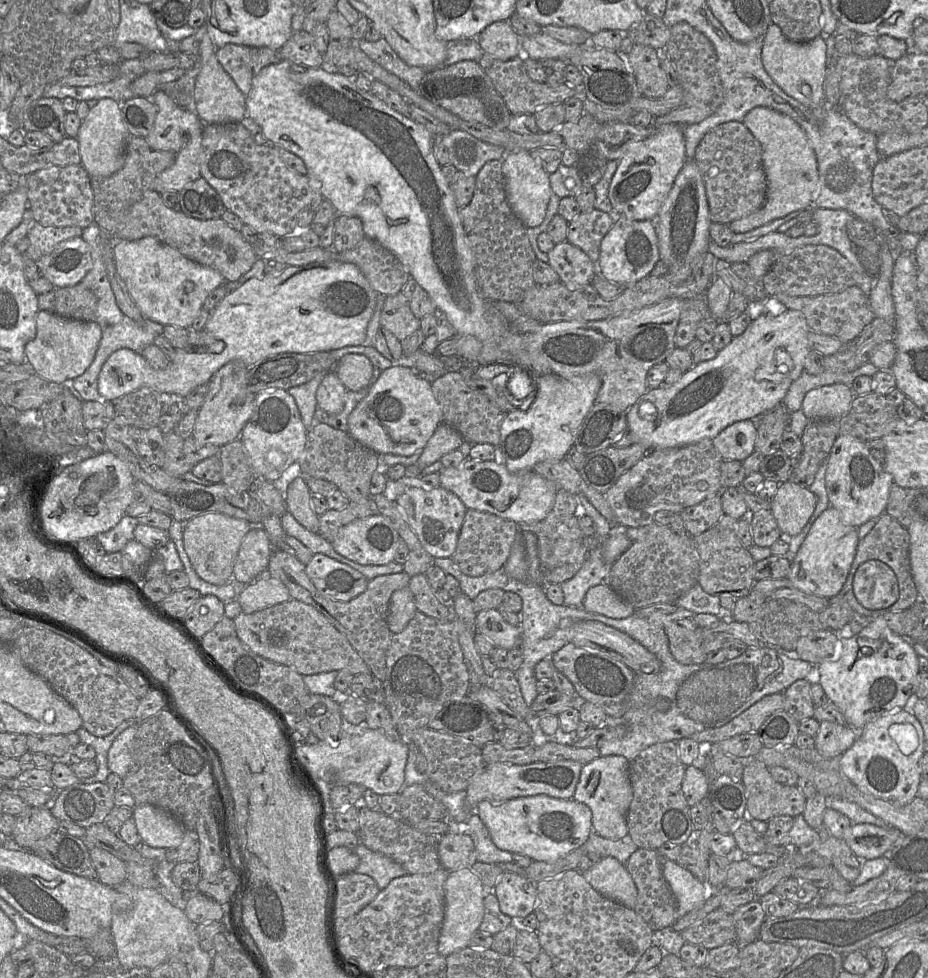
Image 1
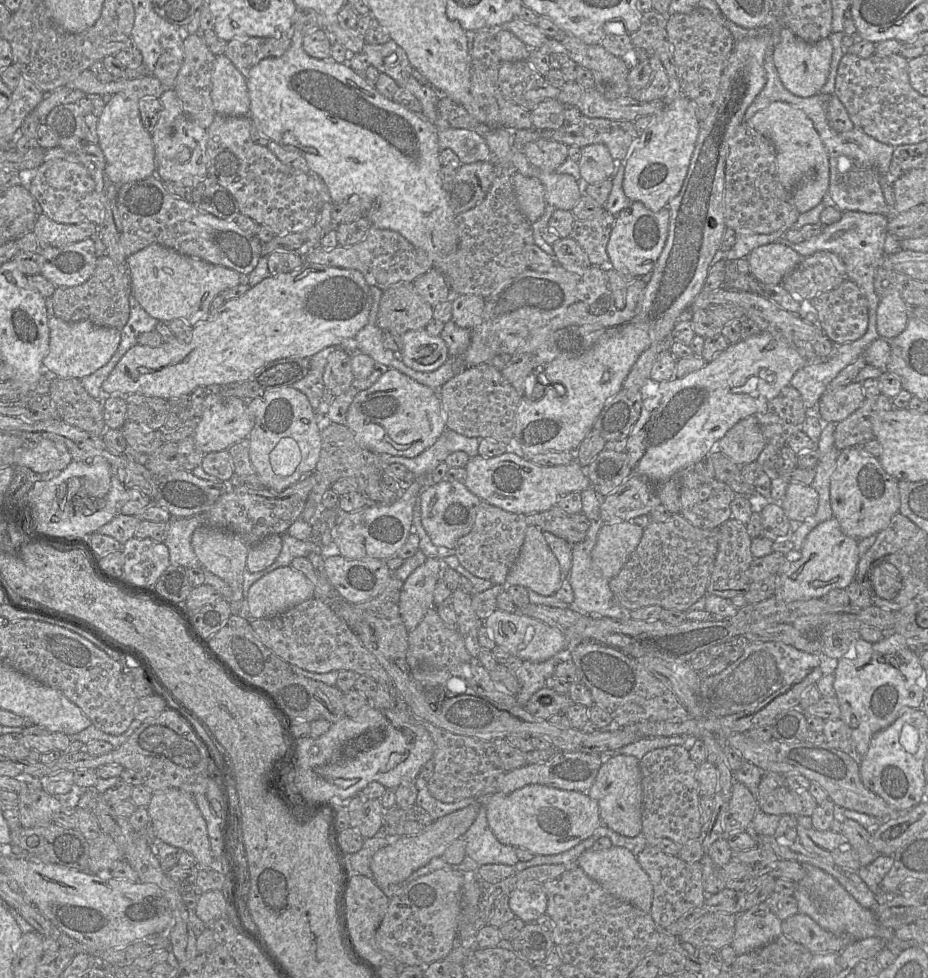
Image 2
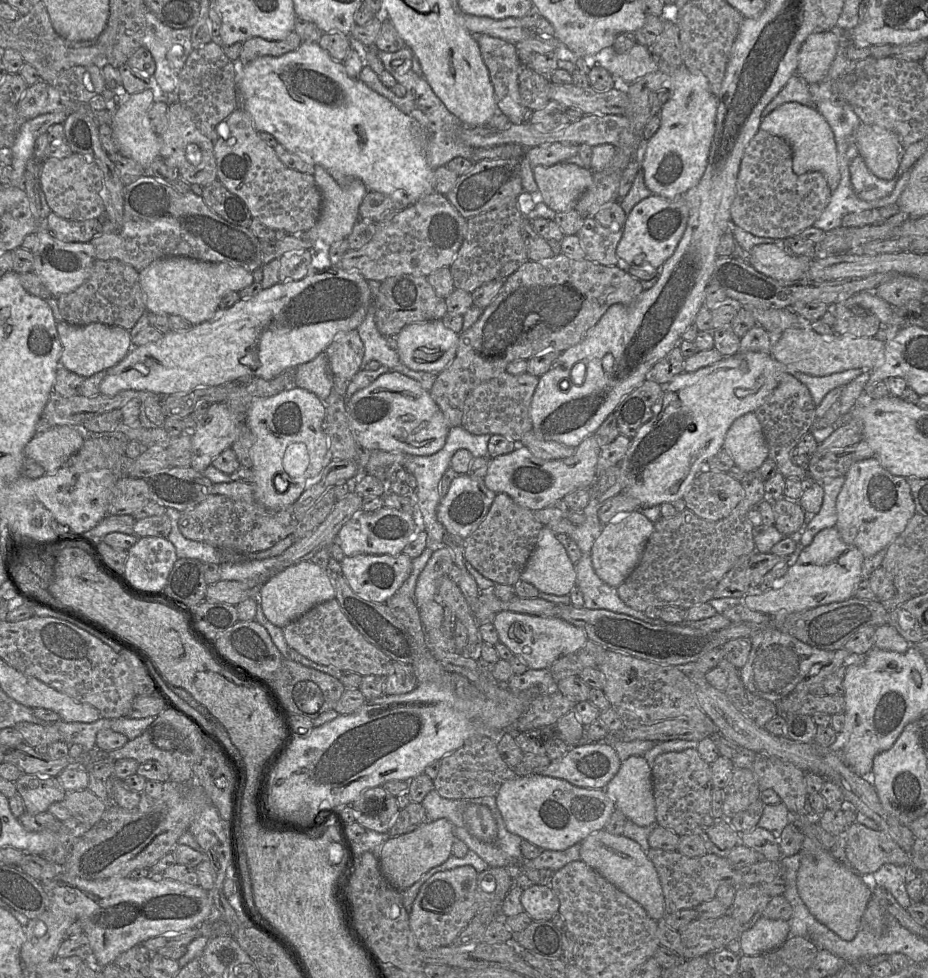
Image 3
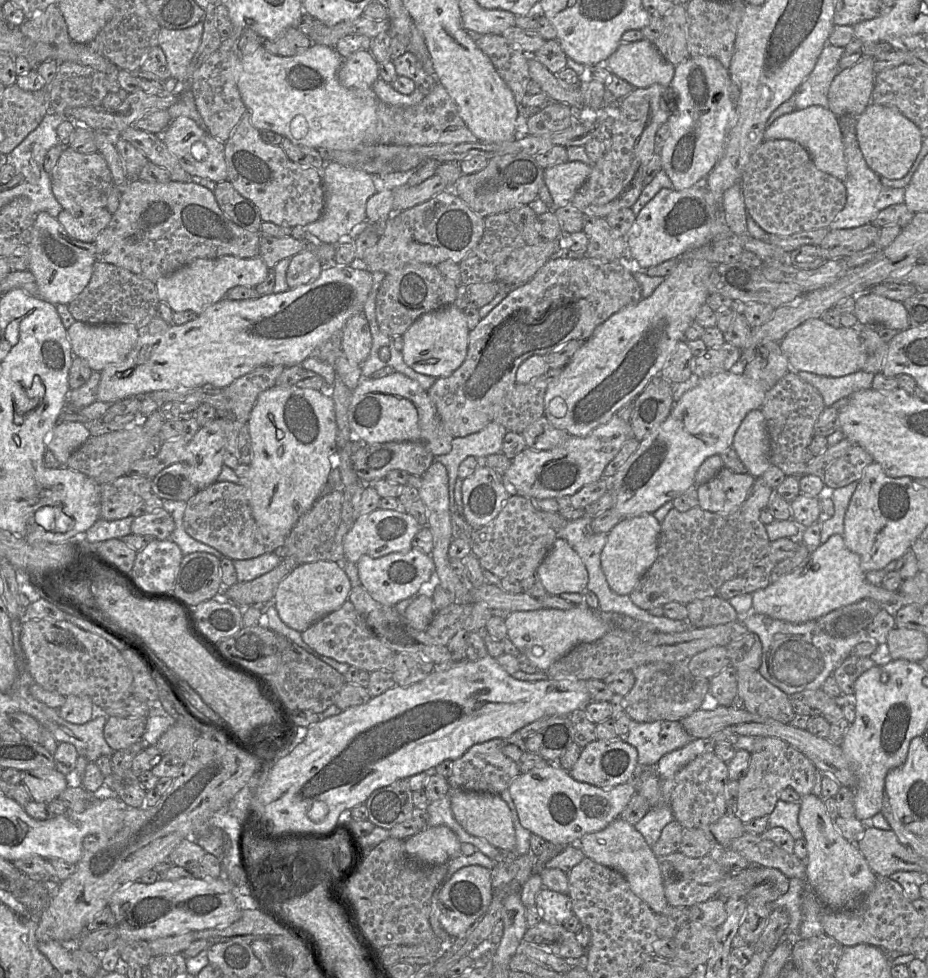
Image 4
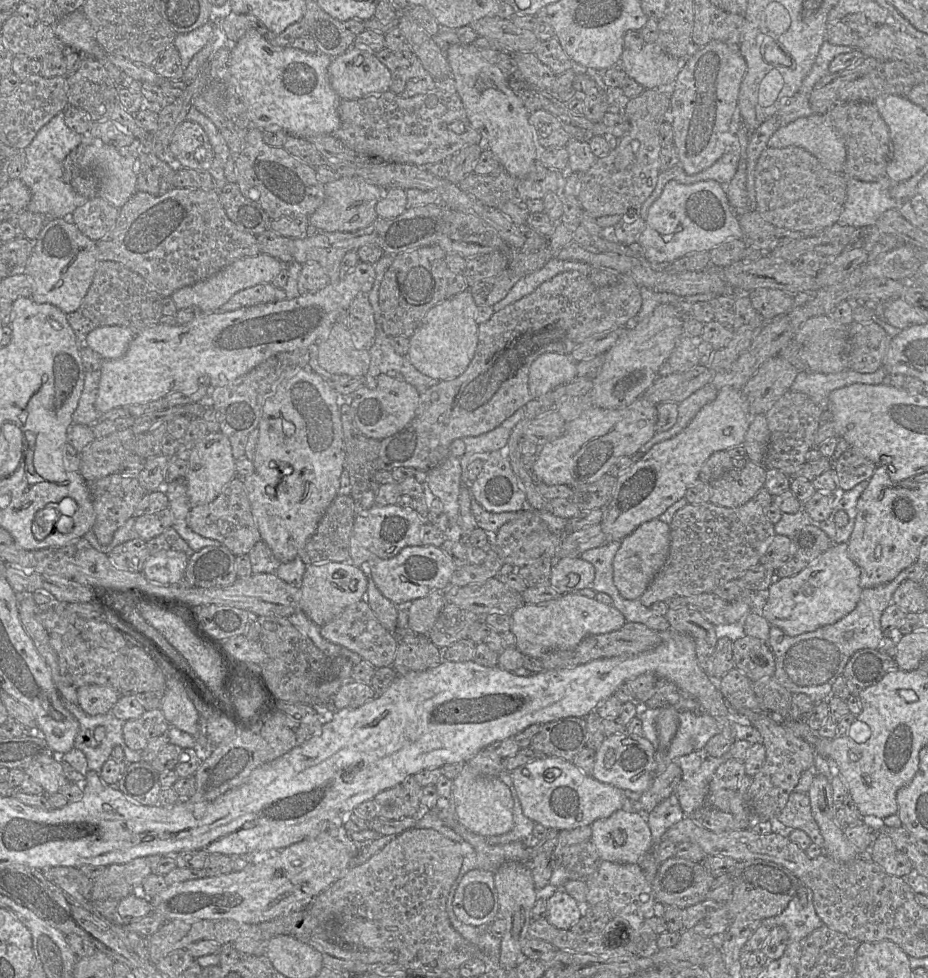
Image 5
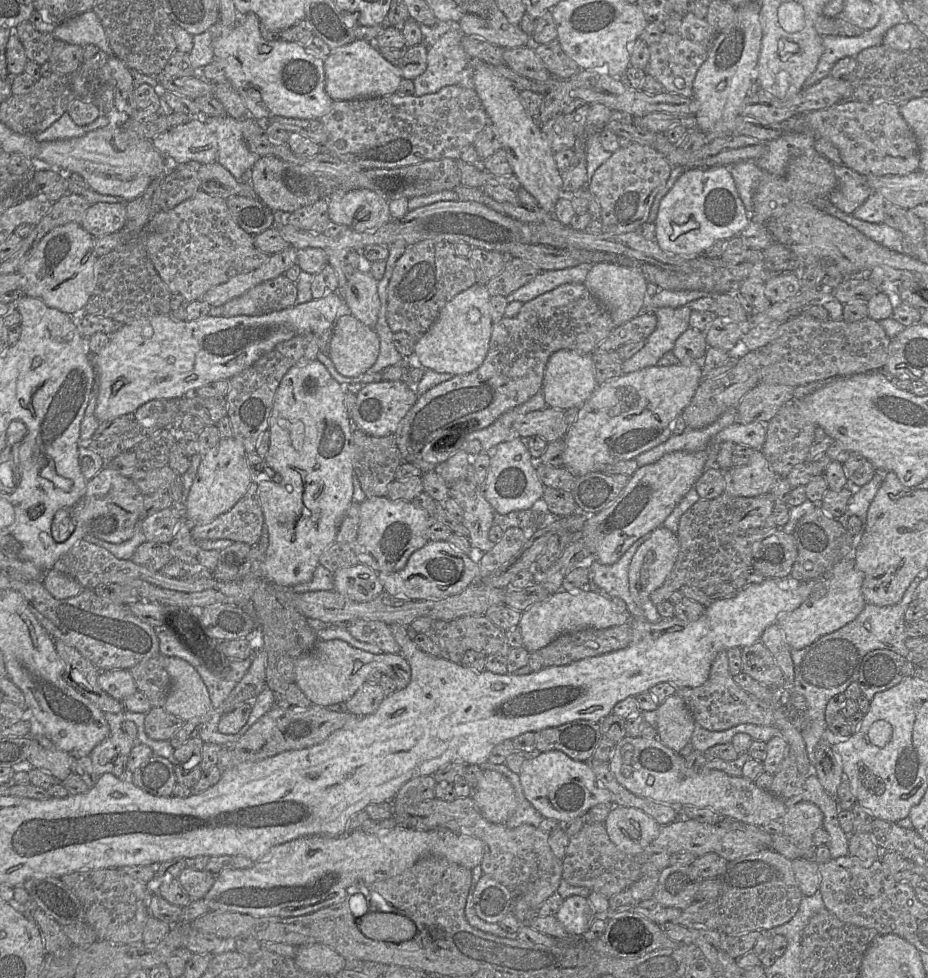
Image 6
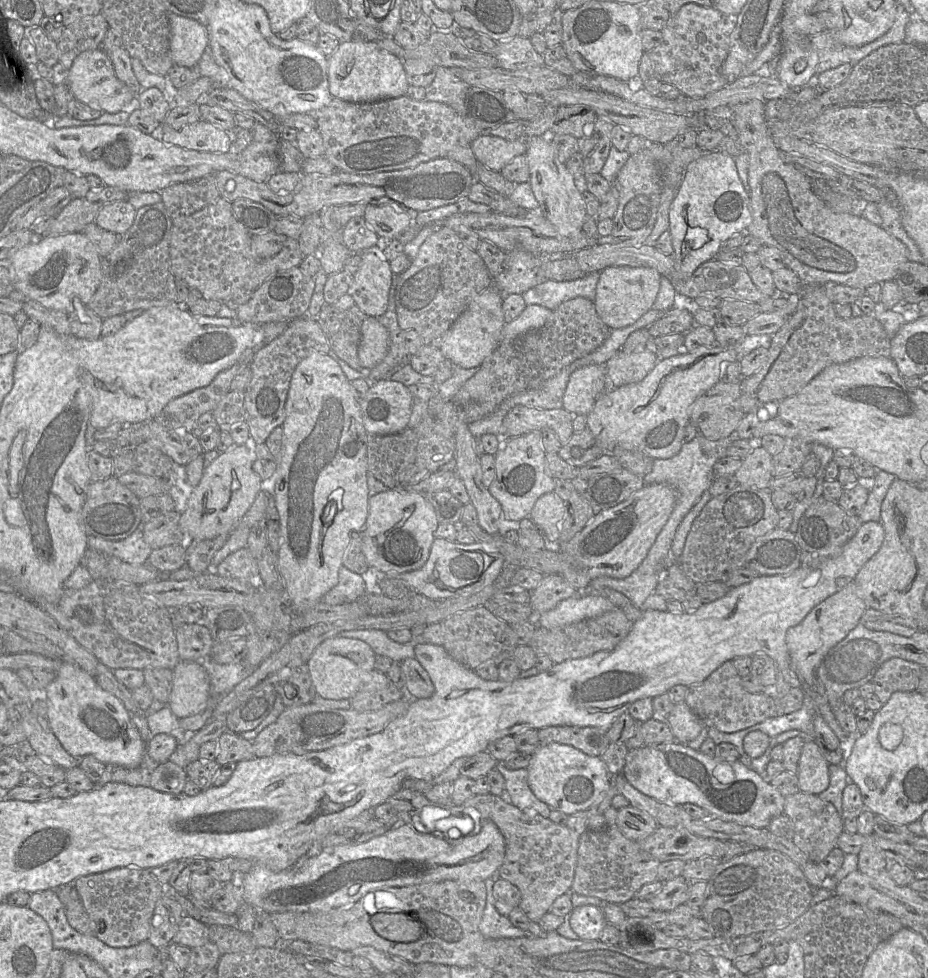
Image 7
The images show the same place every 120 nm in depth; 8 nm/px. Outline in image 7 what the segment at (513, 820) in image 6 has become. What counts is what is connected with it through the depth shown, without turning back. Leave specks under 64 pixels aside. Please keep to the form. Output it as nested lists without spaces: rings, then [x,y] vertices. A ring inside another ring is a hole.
[[[498,763],[495,769],[504,777],[508,800],[514,806],[529,816],[549,817],[553,809],[538,799],[531,790],[527,769],[513,770],[505,763]]]

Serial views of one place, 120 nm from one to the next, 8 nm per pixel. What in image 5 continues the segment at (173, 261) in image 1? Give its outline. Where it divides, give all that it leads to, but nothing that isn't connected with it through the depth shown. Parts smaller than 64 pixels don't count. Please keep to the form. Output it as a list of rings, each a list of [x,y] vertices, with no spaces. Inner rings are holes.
[[[264,253],[252,257],[242,257],[205,280],[176,290],[170,298],[174,301],[178,310],[198,306],[203,311],[219,311],[220,307],[235,293],[258,284],[271,283],[286,265],[277,258]]]

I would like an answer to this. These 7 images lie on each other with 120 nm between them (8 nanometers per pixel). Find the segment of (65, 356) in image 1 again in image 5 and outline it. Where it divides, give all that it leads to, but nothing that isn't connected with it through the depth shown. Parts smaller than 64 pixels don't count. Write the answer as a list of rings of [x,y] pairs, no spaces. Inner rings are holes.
[[[98,326],[88,333],[85,345],[103,360],[114,360],[126,352],[135,335],[135,331],[125,326]]]

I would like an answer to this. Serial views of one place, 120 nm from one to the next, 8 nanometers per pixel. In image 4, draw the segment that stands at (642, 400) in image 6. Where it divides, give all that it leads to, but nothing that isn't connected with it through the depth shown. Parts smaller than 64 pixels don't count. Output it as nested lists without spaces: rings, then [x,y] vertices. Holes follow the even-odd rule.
[[[614,414],[608,422],[596,427],[587,436],[569,436],[563,444],[551,450],[535,450],[526,447],[511,459],[511,465],[502,475],[504,484],[510,495],[520,495],[527,498],[571,496],[583,486],[599,480],[607,464],[630,438],[633,438],[633,432],[629,422]]]

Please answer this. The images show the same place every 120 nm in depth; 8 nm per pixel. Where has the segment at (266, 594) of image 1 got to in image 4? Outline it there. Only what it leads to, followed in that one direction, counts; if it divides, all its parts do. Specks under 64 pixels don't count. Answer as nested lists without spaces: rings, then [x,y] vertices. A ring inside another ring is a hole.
[[[319,560],[297,564],[277,585],[272,606],[288,627],[302,632],[329,613],[339,609],[351,590],[349,577],[337,562]]]

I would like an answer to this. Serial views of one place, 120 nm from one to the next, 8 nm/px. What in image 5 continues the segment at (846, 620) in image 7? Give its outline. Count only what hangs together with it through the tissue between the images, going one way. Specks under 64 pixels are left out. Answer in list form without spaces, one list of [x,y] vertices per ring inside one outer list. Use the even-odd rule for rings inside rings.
[[[833,544],[797,575],[773,581],[761,615],[792,637],[834,624],[856,608],[862,592],[860,576],[860,568],[848,554],[848,545]]]

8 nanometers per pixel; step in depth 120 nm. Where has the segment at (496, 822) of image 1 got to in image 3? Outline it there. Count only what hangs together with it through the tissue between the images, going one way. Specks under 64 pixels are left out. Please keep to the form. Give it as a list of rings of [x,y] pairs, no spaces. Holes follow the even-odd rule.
[[[541,774],[517,776],[500,787],[497,807],[507,830],[543,850],[561,851],[603,830],[615,811],[615,803],[604,789],[581,788]]]

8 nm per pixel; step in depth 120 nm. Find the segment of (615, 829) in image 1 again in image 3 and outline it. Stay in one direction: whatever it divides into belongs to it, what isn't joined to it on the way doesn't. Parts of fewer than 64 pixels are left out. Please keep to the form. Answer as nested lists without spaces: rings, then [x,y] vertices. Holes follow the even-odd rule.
[[[630,756],[604,789],[628,820],[638,826],[655,823],[651,767],[643,756]]]

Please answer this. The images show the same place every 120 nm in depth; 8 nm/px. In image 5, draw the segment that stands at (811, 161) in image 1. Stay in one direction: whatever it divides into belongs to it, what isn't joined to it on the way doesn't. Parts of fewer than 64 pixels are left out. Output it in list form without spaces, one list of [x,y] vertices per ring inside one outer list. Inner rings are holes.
[[[814,113],[778,128],[770,137],[768,146],[804,148],[829,171],[844,174],[846,145],[824,114]]]

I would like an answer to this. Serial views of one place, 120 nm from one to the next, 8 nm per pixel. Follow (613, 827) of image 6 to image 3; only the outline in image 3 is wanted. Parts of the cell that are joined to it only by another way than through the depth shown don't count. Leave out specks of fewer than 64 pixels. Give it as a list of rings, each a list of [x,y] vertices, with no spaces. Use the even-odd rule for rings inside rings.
[[[599,830],[580,842],[580,860],[640,904],[650,918],[656,921],[663,919],[665,901],[657,871],[636,841],[622,834]]]

